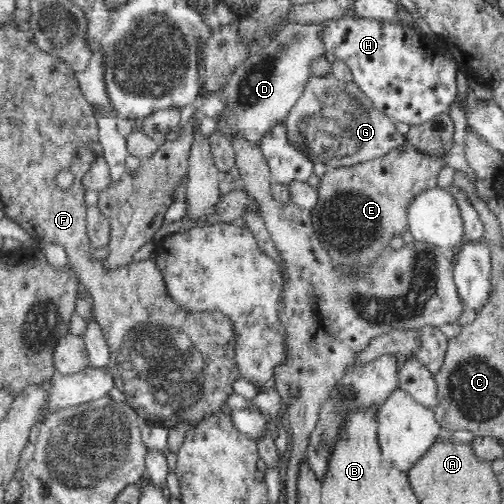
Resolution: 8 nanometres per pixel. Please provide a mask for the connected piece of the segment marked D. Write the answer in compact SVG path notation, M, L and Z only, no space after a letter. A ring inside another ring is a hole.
M325 22L282 25L277 34L255 49L250 58L236 64L234 74L230 74L225 85L227 105L218 116L216 130L229 140L236 132L241 132L244 139L258 146L270 126L287 119L291 108L303 95L308 80L314 76L311 64L327 52L323 40L323 32L327 29Z

